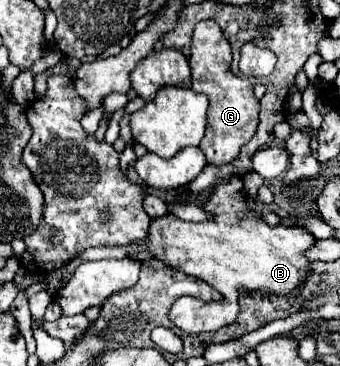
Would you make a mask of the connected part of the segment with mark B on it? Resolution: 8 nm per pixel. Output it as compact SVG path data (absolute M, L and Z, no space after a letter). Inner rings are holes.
M231 178L229 182L219 184L205 204L205 210L213 212L215 220L185 222L173 214L151 220L149 244L143 244L143 250L167 262L167 266L173 266L189 276L207 282L223 294L223 302L179 298L171 306L169 320L187 334L215 332L221 326L235 322L241 290L247 294L265 296L295 296L307 282L311 260L305 256L305 252L315 244L313 234L303 228L271 228L261 218L253 218L243 212L245 200L247 194L243 192L241 178ZM239 214L243 216L243 220L237 220Z

